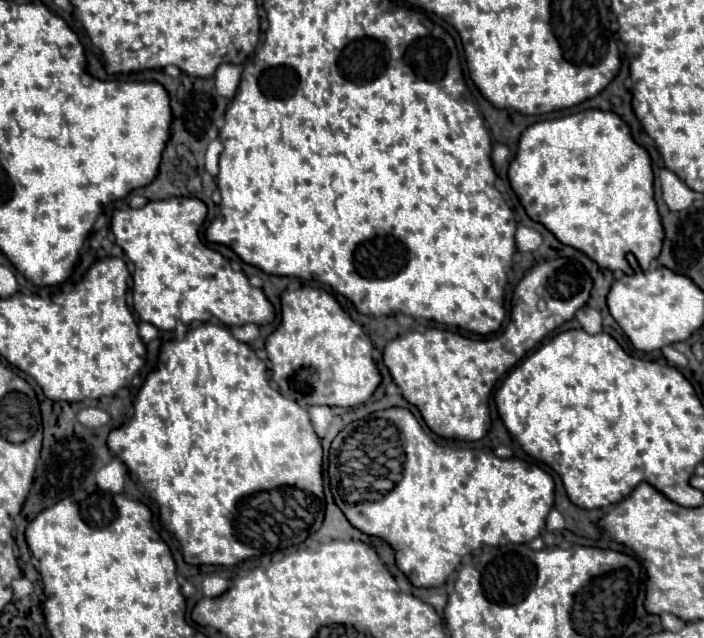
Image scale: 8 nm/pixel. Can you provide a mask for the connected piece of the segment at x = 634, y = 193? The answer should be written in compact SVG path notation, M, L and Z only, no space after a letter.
M589 109L553 121L539 121L527 127L519 141L519 151L509 165L509 181L519 195L527 215L543 223L561 243L571 245L595 263L611 271L634 273L625 255L633 253L643 271L659 255L663 245L663 225L653 199L653 169L649 153L635 143L629 125L613 111Z

